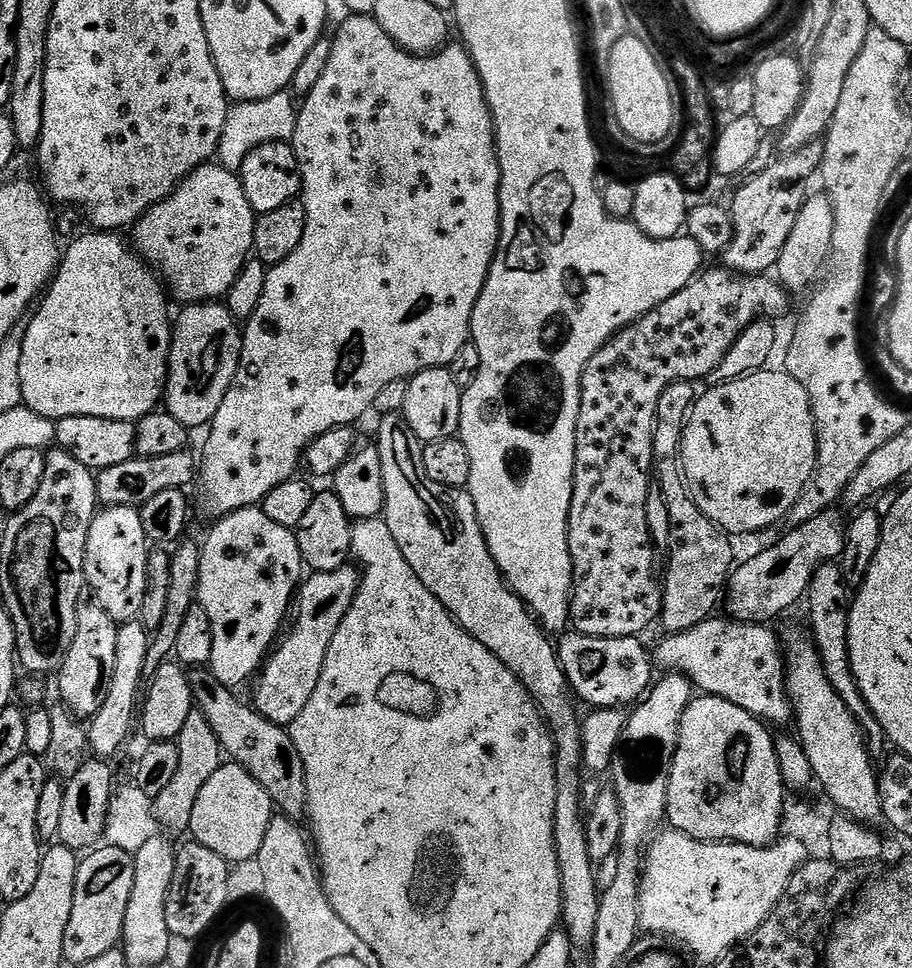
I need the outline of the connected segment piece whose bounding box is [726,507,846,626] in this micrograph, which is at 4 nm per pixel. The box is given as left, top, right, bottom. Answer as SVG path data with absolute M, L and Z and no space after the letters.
M835 507L827 508L818 518L810 518L797 528L788 528L781 540L769 548L756 552L745 564L733 567L726 585L727 615L741 624L771 625L787 608L805 599L808 579L822 562L839 561L844 552L845 517L836 513Z

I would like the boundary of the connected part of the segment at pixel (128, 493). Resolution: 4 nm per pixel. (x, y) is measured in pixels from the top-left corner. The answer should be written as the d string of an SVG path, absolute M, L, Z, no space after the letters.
M185 450L161 456L136 456L118 466L110 466L95 473L97 501L110 508L114 506L139 508L141 504L150 502L154 494L162 494L162 490L187 489L187 484L191 480L193 483L198 476L198 460L195 455L192 457L190 452Z

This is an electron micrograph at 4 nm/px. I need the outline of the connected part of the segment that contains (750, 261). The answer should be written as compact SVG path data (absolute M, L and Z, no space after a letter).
M820 142L807 144L793 152L784 152L780 157L773 159L766 170L748 176L745 184L732 196L730 211L734 234L730 246L722 253L723 267L736 274L745 276L759 276L773 271L782 254L782 246L786 246L786 238L790 238L790 230L794 230L794 222L798 222L798 214L802 210L806 193L809 191L808 179L817 175L820 164L824 160L824 145Z

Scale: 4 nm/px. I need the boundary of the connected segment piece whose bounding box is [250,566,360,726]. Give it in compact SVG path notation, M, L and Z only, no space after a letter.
M352 566L329 572L312 572L309 577L309 580L307 577L299 585L298 595L294 600L296 621L293 622L288 637L284 641L281 639L265 659L262 671L255 677L256 689L250 698L262 718L283 726L292 724L314 695L314 686L318 686L330 642L346 610L352 605L360 585L360 572Z

